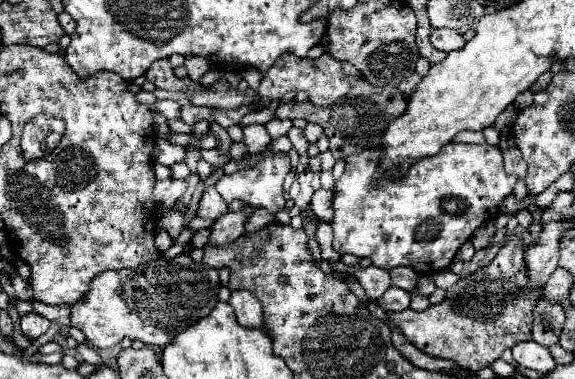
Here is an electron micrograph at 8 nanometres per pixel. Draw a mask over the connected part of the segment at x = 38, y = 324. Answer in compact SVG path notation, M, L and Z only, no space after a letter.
M29 312L29 314L23 314L23 316L21 316L21 330L23 330L23 334L25 334L27 338L31 338L31 340L39 338L41 334L45 334L47 328L49 328L49 324L51 324L51 322L49 322L45 316L35 314L35 312Z

